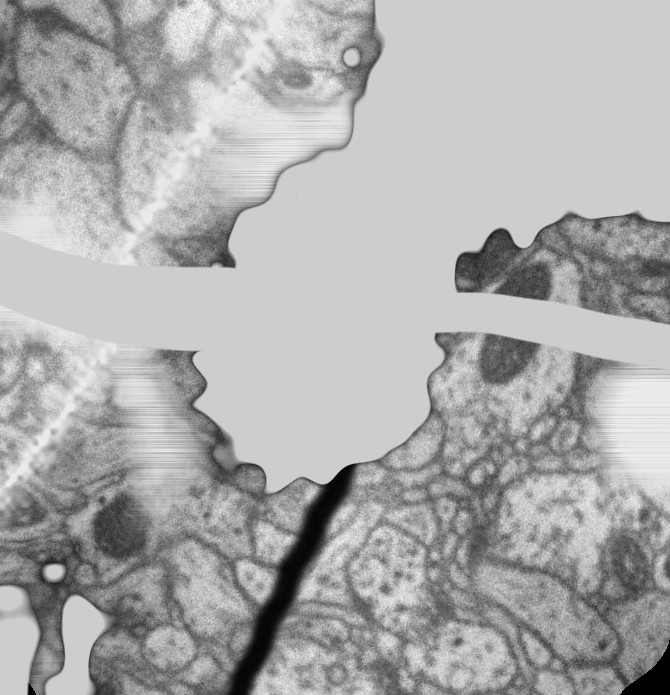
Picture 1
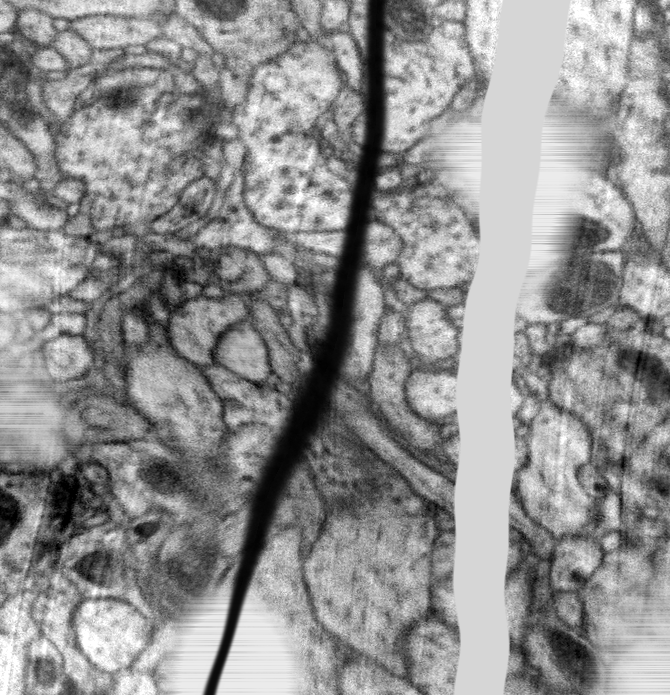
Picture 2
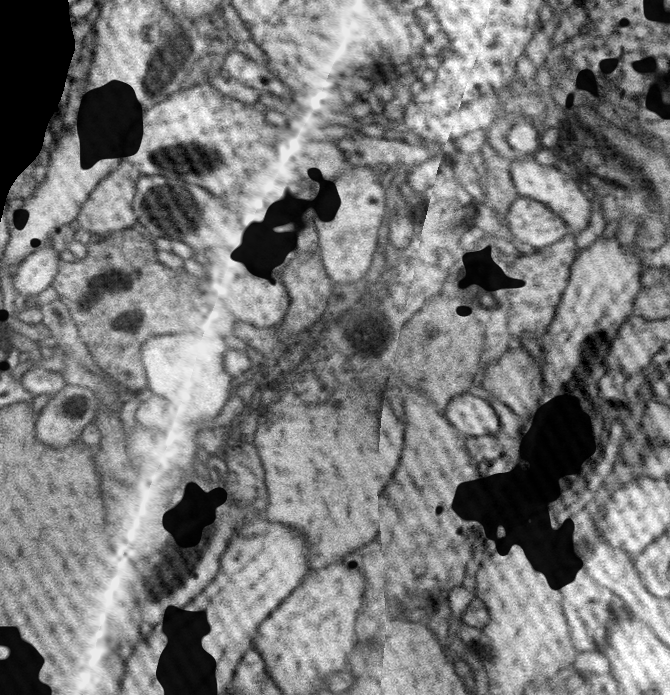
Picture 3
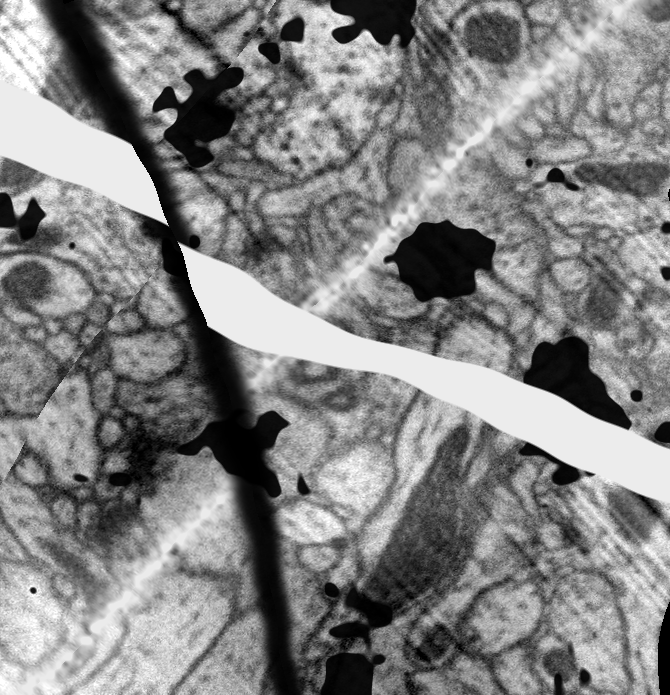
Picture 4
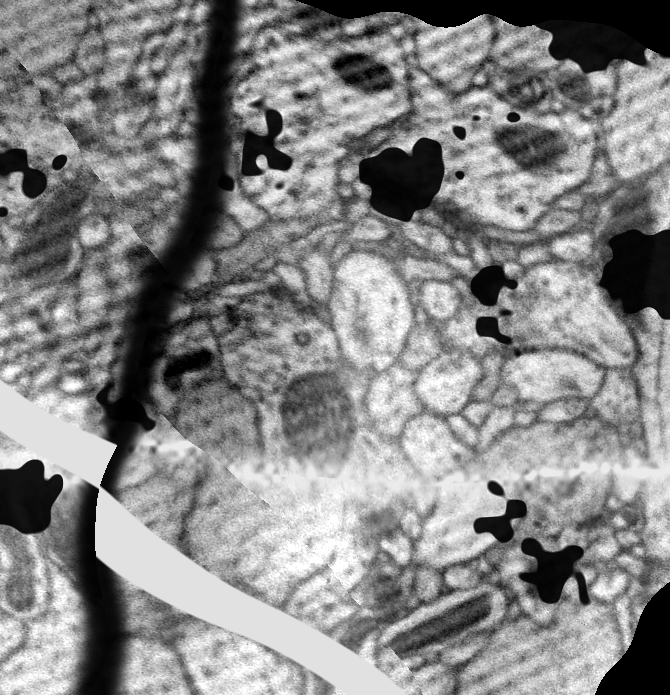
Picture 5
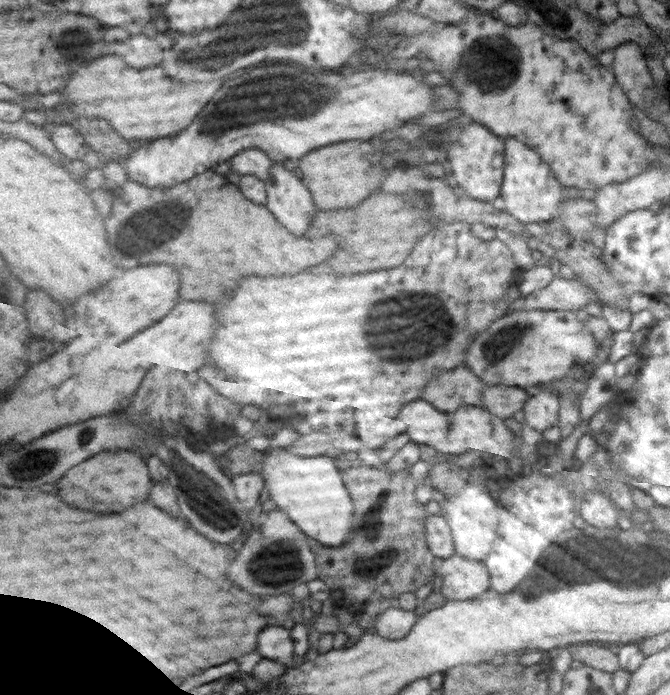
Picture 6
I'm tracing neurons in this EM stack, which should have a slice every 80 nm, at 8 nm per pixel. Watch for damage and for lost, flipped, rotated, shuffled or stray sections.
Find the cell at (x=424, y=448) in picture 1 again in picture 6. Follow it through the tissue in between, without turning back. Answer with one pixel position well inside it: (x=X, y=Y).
(x=540, y=412)

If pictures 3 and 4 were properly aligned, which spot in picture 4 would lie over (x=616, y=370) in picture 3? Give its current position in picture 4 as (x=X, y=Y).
(x=475, y=471)

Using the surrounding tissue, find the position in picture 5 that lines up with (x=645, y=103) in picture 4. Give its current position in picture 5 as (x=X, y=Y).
(x=91, y=53)

